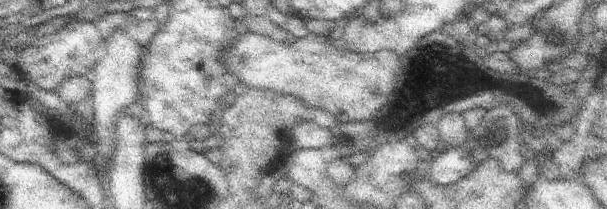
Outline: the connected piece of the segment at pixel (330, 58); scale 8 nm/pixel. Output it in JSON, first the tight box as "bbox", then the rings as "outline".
{"bbox":[225,33,399,123],"outline":[[[247,33],[235,39],[225,55],[225,67],[239,77],[243,85],[259,91],[273,91],[301,99],[309,111],[327,111],[337,123],[355,123],[373,119],[377,109],[395,89],[399,73],[399,55],[393,51],[349,53],[335,49],[329,37],[309,33],[293,43],[279,43],[273,37]]]}

